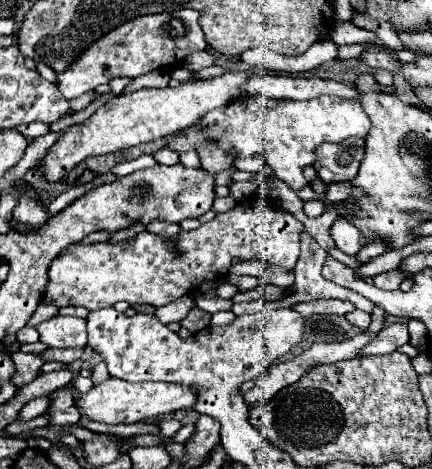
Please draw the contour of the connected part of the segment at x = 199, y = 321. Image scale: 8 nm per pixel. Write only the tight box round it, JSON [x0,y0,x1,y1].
[180,308,210,334]

